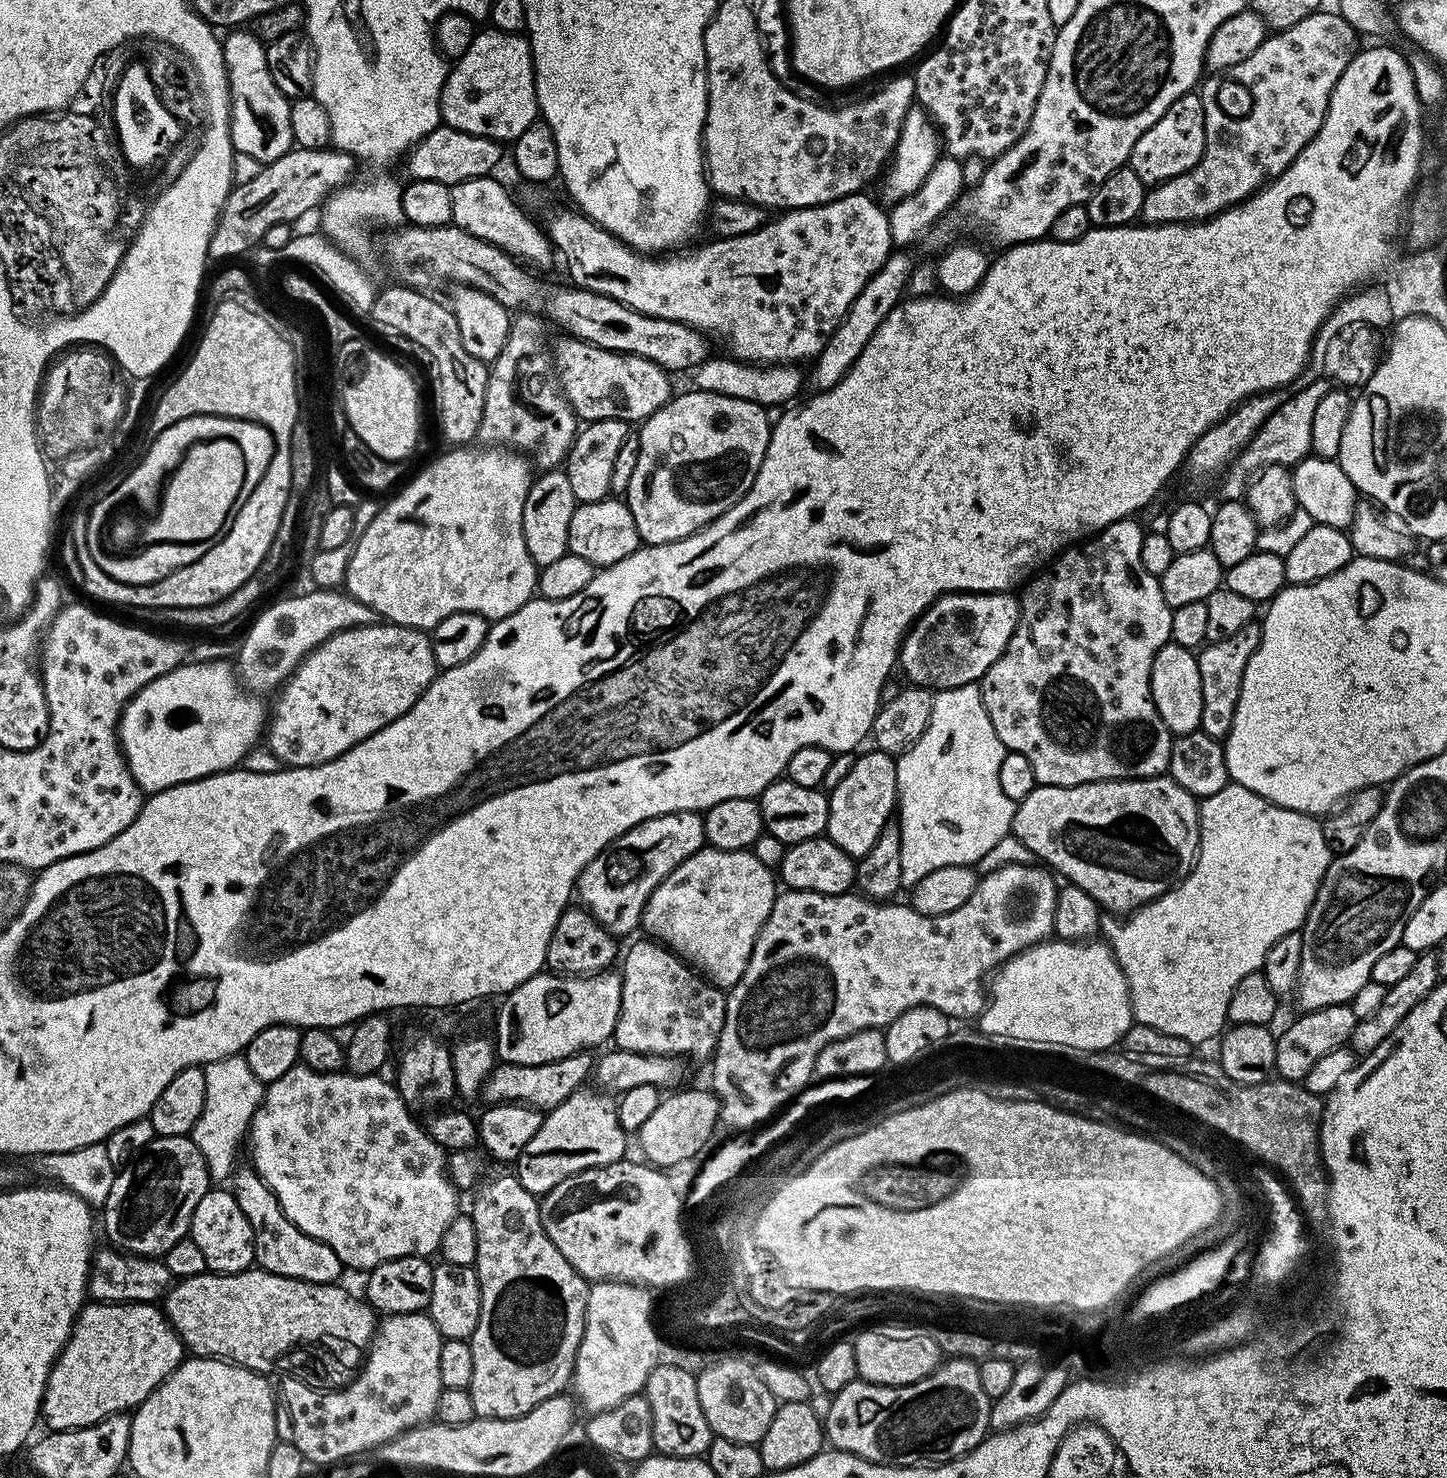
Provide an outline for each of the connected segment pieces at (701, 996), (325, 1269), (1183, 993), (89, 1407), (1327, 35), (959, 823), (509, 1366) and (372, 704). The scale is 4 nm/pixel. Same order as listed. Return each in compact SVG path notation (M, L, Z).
M651 939L636 940L628 948L628 953L623 953L624 968L620 972L622 982L622 1006L620 1007L620 1017L616 1023L614 1033L614 1044L617 1049L622 1051L632 1051L641 1053L661 1053L661 1054L684 1054L680 1052L697 1052L698 1055L707 1057L716 1051L716 1040L720 1037L720 1031L726 1018L726 996L715 984L709 982L705 977L697 974L689 965L685 964L675 952L669 952L663 944Z
M246 1167L237 1169L232 1178L232 1193L242 1207L242 1212L250 1222L255 1235L255 1263L265 1272L278 1274L280 1277L290 1277L295 1280L312 1281L315 1284L329 1284L339 1281L344 1272L341 1260L334 1250L325 1243L319 1243L310 1238L296 1226L282 1211L280 1203L273 1192L261 1182L257 1173Z
M1229 782L1216 794L1210 794L1209 797L1201 799L1199 806L1200 851L1196 853L1196 862L1192 865L1189 876L1158 899L1137 908L1127 918L1121 918L1116 914L1104 914L1100 918L1100 932L1103 939L1116 955L1116 961L1122 966L1124 977L1128 982L1135 1023L1145 1024L1162 1034L1170 1034L1174 1038L1186 1038L1186 1042L1190 1042L1193 1046L1200 1046L1207 1040L1215 1041L1225 1031L1228 1024L1230 994L1234 994L1234 988L1238 986L1238 982L1242 982L1246 974L1254 974L1263 969L1266 954L1278 942L1278 938L1286 938L1286 934L1300 932L1303 929L1304 919L1308 917L1310 906L1316 900L1322 878L1334 859L1334 853L1328 847L1324 837L1324 825L1317 817L1272 804L1266 798L1254 794L1254 790L1246 790L1246 786L1241 784Z
M85 1303L76 1315L76 1325L44 1386L40 1402L42 1424L48 1432L69 1432L75 1428L94 1426L107 1416L135 1410L185 1359L184 1343L168 1325L167 1318L156 1304Z
M1336 10L1316 11L1289 29L1273 31L1262 42L1262 46L1258 46L1258 50L1254 50L1254 54L1246 58L1246 62L1238 62L1238 66L1230 70L1230 77L1240 87L1240 92L1248 103L1237 110L1236 116L1228 112L1227 106L1220 101L1220 91L1224 88L1220 80L1223 79L1216 74L1209 75L1198 88L1206 122L1206 146L1202 158L1186 174L1178 174L1145 191L1140 211L1143 223L1187 224L1208 220L1211 216L1225 212L1233 204L1241 204L1268 181L1279 178L1318 134L1328 113L1334 86L1338 86L1338 78L1342 78L1346 66L1350 66L1350 62L1356 57L1356 40L1357 30Z
M976 684L939 689L932 697L929 724L916 743L899 753L896 760L896 790L898 793L898 823L902 838L900 885L911 888L942 866L978 864L996 846L996 836L1012 832L1017 801L1002 794L998 770L1006 749L1002 738L994 731L994 722L986 714L982 694Z
M508 1174L490 1181L477 1194L470 1215L474 1230L478 1230L478 1254L474 1267L480 1283L482 1306L478 1326L470 1341L474 1354L474 1378L470 1378L466 1391L477 1417L513 1420L525 1416L534 1410L534 1406L546 1402L546 1398L561 1395L569 1387L584 1333L590 1284L576 1273L562 1254L558 1254L558 1246L550 1242L540 1221L540 1200L532 1196L515 1175Z
M373 622L365 624L362 628L342 630L338 634L334 634L324 644L319 644L313 652L308 653L301 660L300 665L296 667L296 671L288 677L286 683L279 689L279 692L281 692L280 697L276 700L276 709L273 712L271 709L270 719L266 724L266 746L277 756L281 765L289 768L309 768L310 766L318 766L319 764L330 762L334 758L346 754L346 750L350 750L358 742L378 734L378 730L390 726L390 722L402 718L402 714L406 714L406 710L410 710L414 706L414 702L418 702L420 695L431 686L437 675L438 669L434 658L434 650L432 649L432 641L419 628L403 628L401 624Z

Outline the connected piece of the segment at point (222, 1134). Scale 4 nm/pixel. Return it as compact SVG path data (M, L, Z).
M243 1054L218 1058L214 1062L203 1065L206 1074L206 1102L202 1102L202 1114L198 1114L198 1122L194 1122L190 1133L194 1146L206 1162L209 1177L216 1182L224 1182L233 1175L237 1167L236 1150L242 1139L252 1127L252 1119L258 1106L264 1101L266 1084L259 1081L250 1070Z

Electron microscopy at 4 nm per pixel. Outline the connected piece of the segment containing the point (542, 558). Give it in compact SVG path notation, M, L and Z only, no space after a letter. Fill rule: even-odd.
M544 470L539 475L528 486L526 506L522 510L522 530L530 558L537 566L545 568L569 552L570 518L574 518L578 501L574 498L574 489L570 486L567 471Z

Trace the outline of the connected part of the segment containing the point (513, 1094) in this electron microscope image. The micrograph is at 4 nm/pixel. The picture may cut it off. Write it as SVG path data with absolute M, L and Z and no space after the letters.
M587 1051L576 1052L572 1056L567 1056L561 1060L554 1062L546 1062L538 1066L522 1066L521 1064L505 1064L497 1063L492 1069L492 1073L486 1078L482 1089L482 1100L485 1105L493 1104L524 1104L528 1108L534 1108L541 1114L546 1114L552 1108L562 1106L562 1102L566 1102L566 1098L570 1098L570 1094L579 1091L585 1084L584 1079L588 1080L593 1075L594 1060Z

